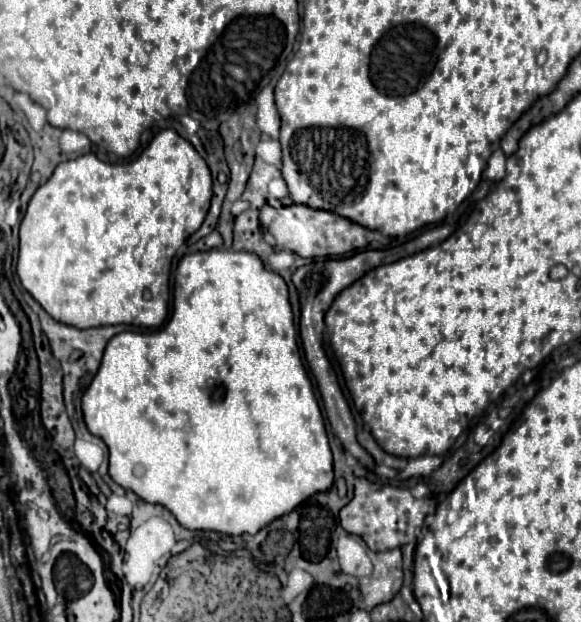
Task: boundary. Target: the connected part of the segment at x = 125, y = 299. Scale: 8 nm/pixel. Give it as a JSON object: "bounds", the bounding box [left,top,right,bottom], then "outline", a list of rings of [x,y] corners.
{"bounds":[17,130,211,328],"outline":[[[161,130],[151,144],[141,152],[141,156],[127,164],[105,164],[95,154],[83,154],[75,160],[61,162],[53,176],[47,180],[47,184],[39,186],[37,192],[31,198],[31,204],[27,206],[27,212],[21,222],[19,230],[19,262],[17,262],[17,276],[23,284],[23,288],[49,312],[57,322],[73,324],[73,328],[95,328],[105,324],[133,324],[141,328],[159,328],[167,318],[167,304],[169,304],[169,272],[171,262],[177,250],[183,246],[183,242],[201,228],[209,202],[211,202],[211,172],[207,162],[197,154],[197,150],[181,138],[175,130]]]}

